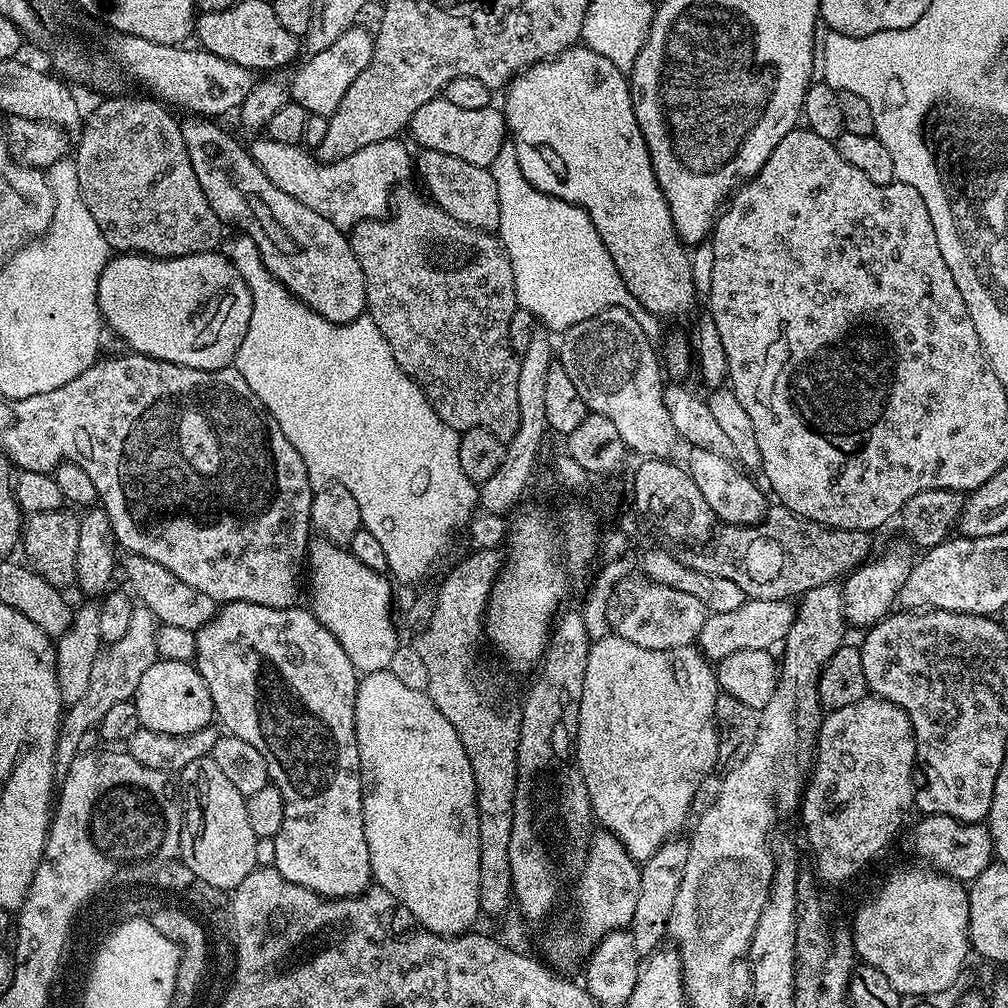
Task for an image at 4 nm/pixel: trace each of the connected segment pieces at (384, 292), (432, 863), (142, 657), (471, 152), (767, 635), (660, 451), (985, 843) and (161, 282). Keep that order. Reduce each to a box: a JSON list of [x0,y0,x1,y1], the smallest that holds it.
[[348,186,520,442],[354,670,481,938],[54,606,158,778],[410,98,506,168],[696,599,795,662],[558,308,678,457],[912,814,993,882],[98,251,252,370]]

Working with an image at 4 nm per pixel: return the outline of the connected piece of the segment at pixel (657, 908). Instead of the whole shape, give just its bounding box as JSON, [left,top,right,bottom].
[630,838,688,958]

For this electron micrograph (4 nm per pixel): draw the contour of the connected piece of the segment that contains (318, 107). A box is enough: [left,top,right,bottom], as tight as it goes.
[290,26,374,116]

